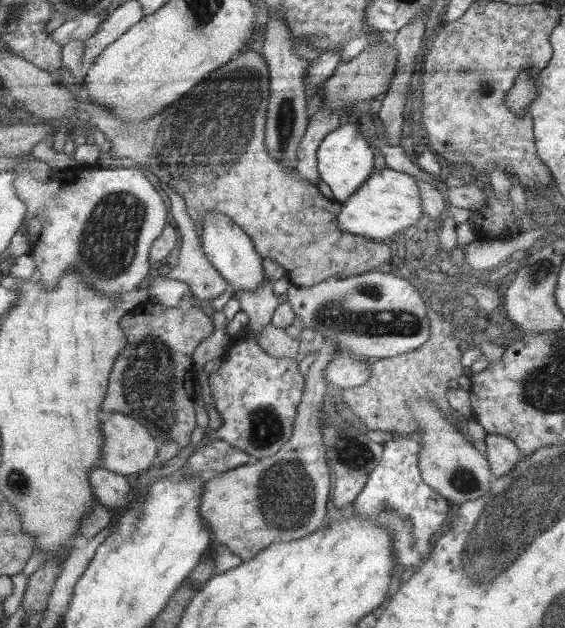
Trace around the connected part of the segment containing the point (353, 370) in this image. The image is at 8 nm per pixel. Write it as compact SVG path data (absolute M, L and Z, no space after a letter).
M355 355L338 357L329 362L325 370L325 379L340 388L360 386L369 379L369 361L357 360Z

